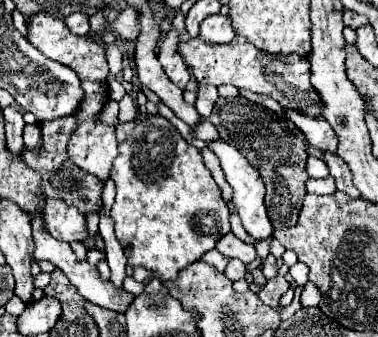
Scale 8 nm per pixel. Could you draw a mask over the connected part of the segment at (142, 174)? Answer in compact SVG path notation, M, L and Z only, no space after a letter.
M148 114L144 120L136 122L134 132L120 144L120 154L112 166L112 182L116 184L112 218L116 224L116 238L124 248L128 264L144 266L162 280L174 280L182 268L196 262L196 258L212 250L216 242L230 232L228 206L210 170L204 166L200 150L188 144L176 126L160 114Z

